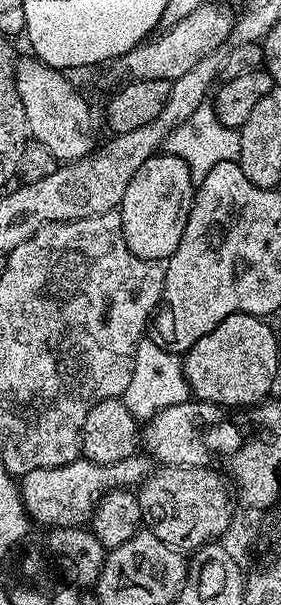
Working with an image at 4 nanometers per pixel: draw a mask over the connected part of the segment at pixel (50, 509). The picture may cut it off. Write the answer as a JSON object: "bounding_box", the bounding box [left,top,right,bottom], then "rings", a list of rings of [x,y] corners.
{"bounding_box":[18,452,149,528],"rings":[[[140,452],[109,466],[99,466],[81,456],[75,462],[62,464],[58,468],[34,468],[34,472],[23,474],[18,482],[20,499],[29,519],[33,523],[41,522],[44,528],[83,527],[96,513],[96,506],[104,495],[111,490],[139,487],[149,473],[149,459]]]}

